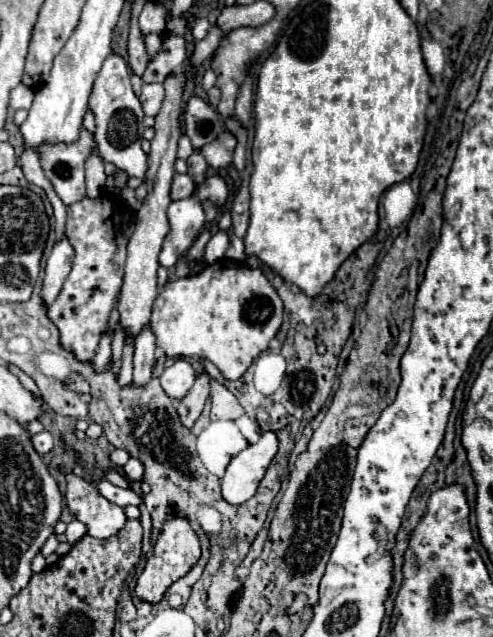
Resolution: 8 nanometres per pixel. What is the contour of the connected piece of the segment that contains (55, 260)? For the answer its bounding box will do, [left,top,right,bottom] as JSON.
[41,238,73,306]

